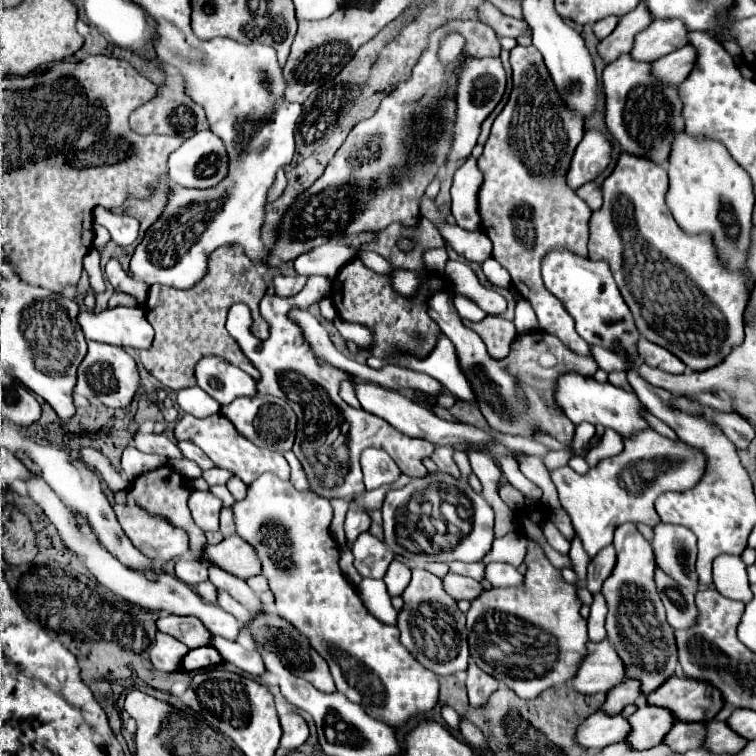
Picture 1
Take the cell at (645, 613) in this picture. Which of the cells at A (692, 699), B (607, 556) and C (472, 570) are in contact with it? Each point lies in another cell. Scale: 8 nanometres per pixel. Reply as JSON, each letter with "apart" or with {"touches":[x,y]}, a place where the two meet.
{"A":{"touches":[662,683]},"B":{"touches":[613,566]},"C":"apart"}

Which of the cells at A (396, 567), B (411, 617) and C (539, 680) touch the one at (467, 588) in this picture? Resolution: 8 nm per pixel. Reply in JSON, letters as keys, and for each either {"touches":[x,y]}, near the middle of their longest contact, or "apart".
{"A":"apart","B":{"touches":[447,592]},"C":{"touches":[478,596]}}

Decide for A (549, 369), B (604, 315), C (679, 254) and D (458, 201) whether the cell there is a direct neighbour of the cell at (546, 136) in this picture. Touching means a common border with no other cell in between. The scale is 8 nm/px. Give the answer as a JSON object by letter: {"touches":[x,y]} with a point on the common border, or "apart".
{"A":{"touches":[564,344]},"B":{"touches":[556,296]},"C":{"touches":[589,234]},"D":{"touches":[478,192]}}

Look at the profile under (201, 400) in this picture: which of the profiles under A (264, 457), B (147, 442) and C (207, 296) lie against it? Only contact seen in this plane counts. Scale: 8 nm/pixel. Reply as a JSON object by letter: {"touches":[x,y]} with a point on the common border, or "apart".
{"A":{"touches":[202,417]},"B":"apart","C":{"touches":[186,387]}}

